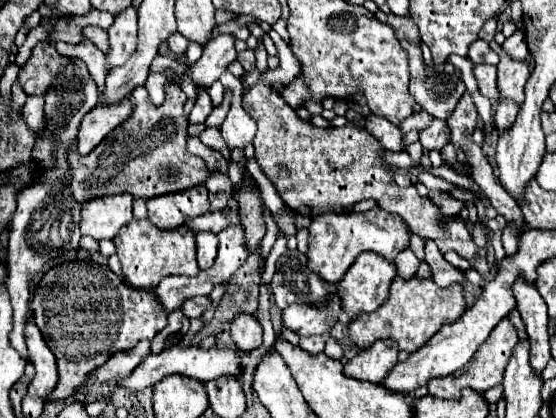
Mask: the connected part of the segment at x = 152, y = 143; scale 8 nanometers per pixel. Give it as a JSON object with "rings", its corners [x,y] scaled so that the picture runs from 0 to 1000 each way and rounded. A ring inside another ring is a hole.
{"rings":[[[300,196],[297,225],[300,230],[293,239],[293,254],[279,254],[268,239],[268,225],[264,225],[261,206],[243,211],[239,225],[236,225],[239,273],[221,297],[214,297],[203,316],[196,316],[189,325],[189,335],[164,368],[156,368],[156,373],[142,373],[138,364],[124,368],[124,388],[128,388],[128,407],[131,407],[128,455],[131,455],[131,469],[138,474],[138,483],[153,483],[153,478],[196,469],[196,464],[214,464],[214,459],[232,459],[243,474],[268,478],[268,474],[279,474],[279,469],[311,464],[311,459],[322,459],[322,455],[344,455],[344,450],[354,450],[354,445],[369,440],[369,431],[379,416],[369,383],[340,368],[336,354],[333,354],[340,282],[329,268],[329,254],[333,254],[336,230],[329,225],[329,215],[315,196]]]}

